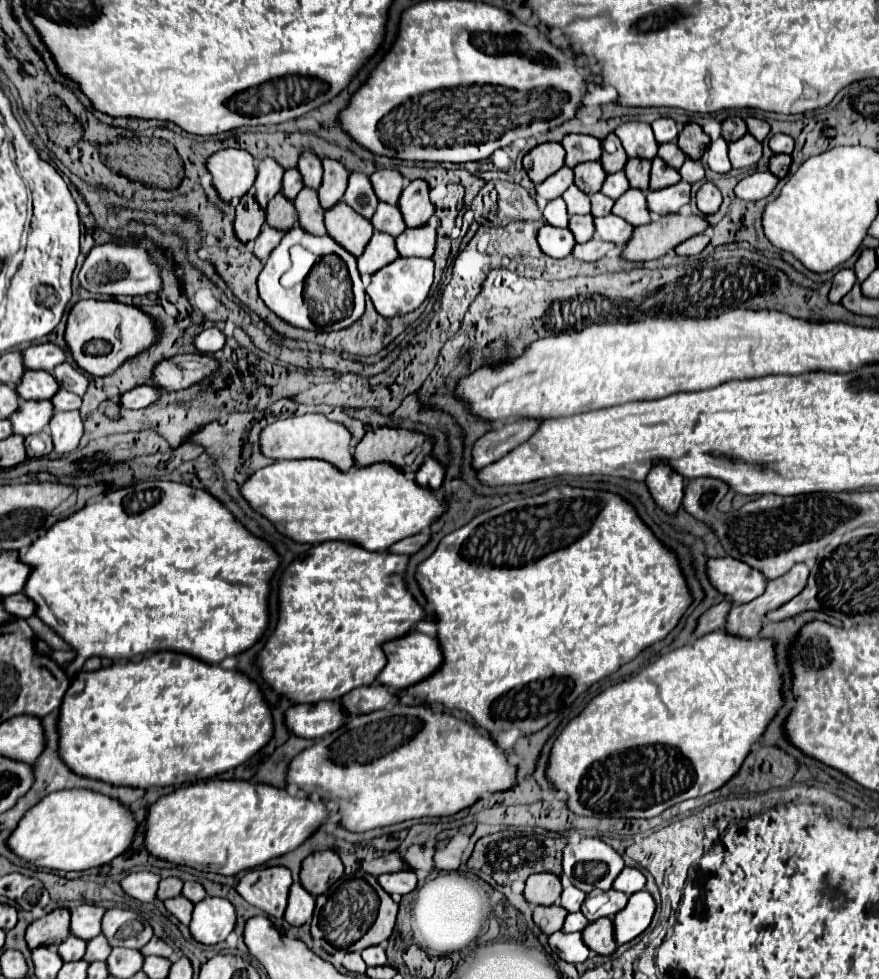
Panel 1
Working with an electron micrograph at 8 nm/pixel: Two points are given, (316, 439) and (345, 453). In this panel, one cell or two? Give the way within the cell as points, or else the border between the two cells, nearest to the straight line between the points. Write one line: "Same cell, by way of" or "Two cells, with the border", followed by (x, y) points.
Same cell, by way of (327, 448)

